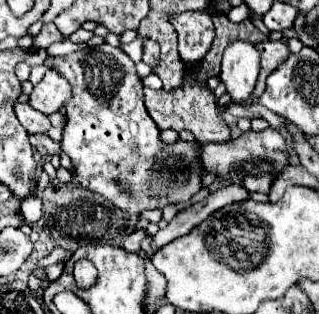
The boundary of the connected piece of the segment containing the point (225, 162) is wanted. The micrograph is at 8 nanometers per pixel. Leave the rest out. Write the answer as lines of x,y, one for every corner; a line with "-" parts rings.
271,127
261,133
247,131
239,139
233,139
231,143
201,145
201,159
203,159
205,173
215,173
217,177
229,183
239,183
241,187
249,191
261,191
261,193
267,193
273,179
281,173
283,167
289,165
287,151
285,151
285,139

